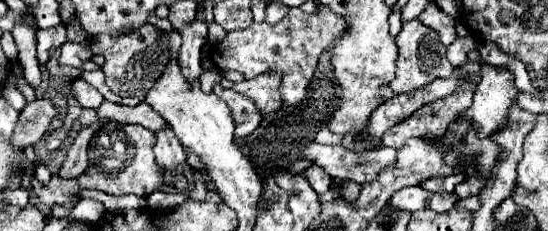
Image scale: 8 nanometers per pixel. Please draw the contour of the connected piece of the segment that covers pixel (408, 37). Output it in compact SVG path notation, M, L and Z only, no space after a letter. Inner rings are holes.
M419 18L403 22L403 30L395 38L395 44L399 48L399 58L397 58L397 72L395 72L395 80L391 82L391 88L397 94L421 88L423 84L435 78L447 78L455 70L445 58L447 48L445 44L441 44L437 32L433 32L433 28L425 28L425 24L419 24Z

